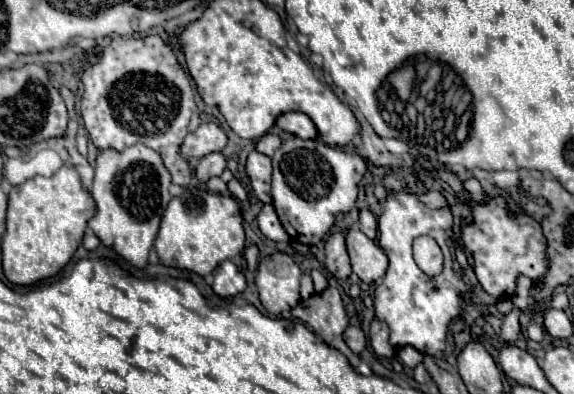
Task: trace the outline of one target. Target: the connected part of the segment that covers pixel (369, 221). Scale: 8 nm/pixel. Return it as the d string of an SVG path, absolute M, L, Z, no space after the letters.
M360 210L360 230L368 236L368 238L376 238L376 230L378 230L378 222L374 218L374 214L370 210Z

